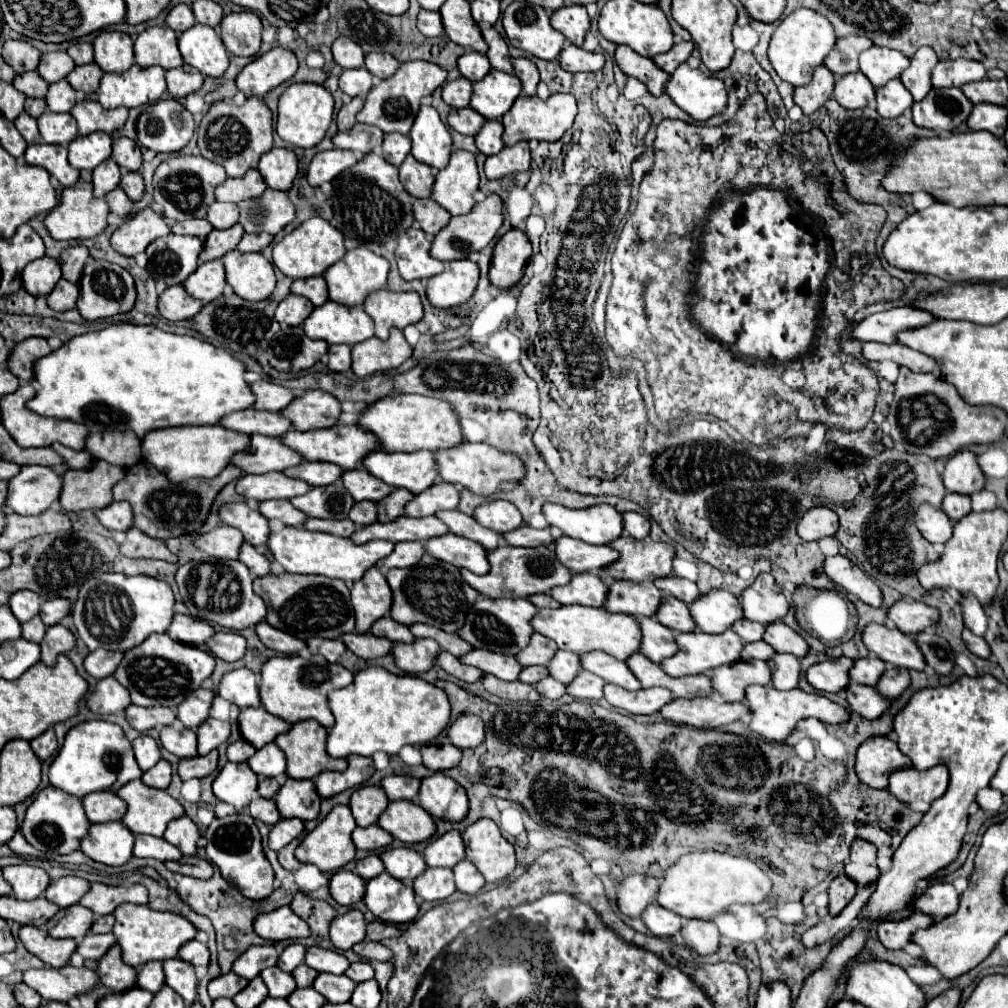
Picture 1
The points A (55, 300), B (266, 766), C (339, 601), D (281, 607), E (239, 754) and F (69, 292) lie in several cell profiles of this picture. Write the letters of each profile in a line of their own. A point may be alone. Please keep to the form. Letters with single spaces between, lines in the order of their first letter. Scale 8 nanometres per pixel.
A F
B
C D
E

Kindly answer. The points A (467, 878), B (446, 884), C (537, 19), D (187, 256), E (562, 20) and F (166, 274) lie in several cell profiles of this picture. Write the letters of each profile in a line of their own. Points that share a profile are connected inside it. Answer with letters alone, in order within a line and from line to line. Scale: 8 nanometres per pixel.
A
B
C
D F
E

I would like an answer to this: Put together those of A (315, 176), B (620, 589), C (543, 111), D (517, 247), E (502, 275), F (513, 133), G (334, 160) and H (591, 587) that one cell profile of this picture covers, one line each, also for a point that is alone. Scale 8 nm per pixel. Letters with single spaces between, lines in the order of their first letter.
A G
B
C F
D E
H

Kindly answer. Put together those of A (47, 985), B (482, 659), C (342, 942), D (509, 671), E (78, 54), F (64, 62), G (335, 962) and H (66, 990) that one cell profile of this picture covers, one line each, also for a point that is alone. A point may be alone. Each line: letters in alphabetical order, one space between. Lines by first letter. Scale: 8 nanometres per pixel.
A H
B D
C
E
F
G

